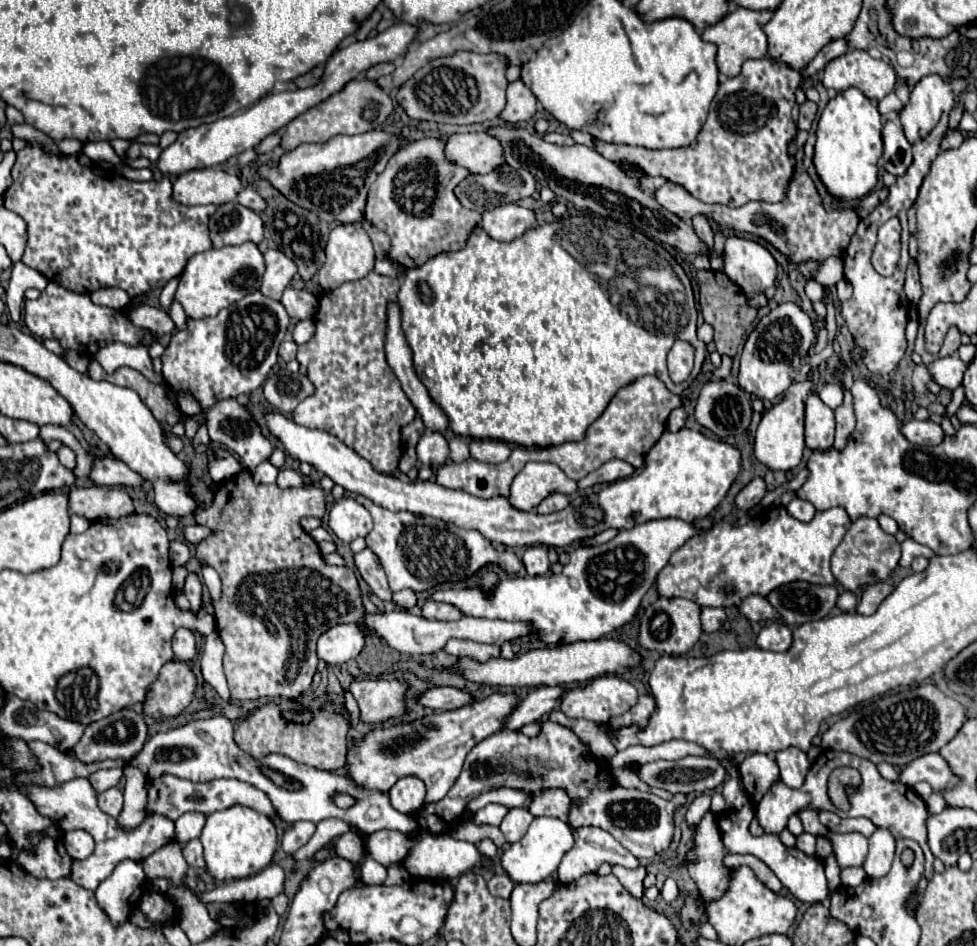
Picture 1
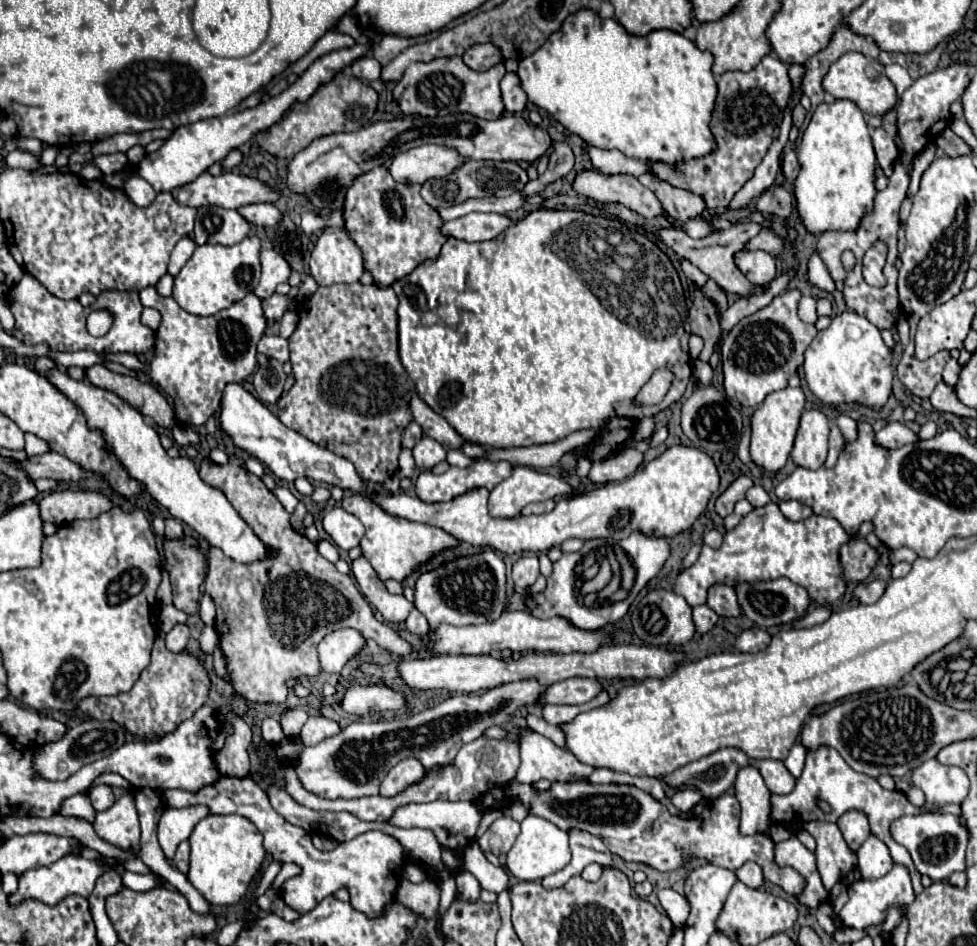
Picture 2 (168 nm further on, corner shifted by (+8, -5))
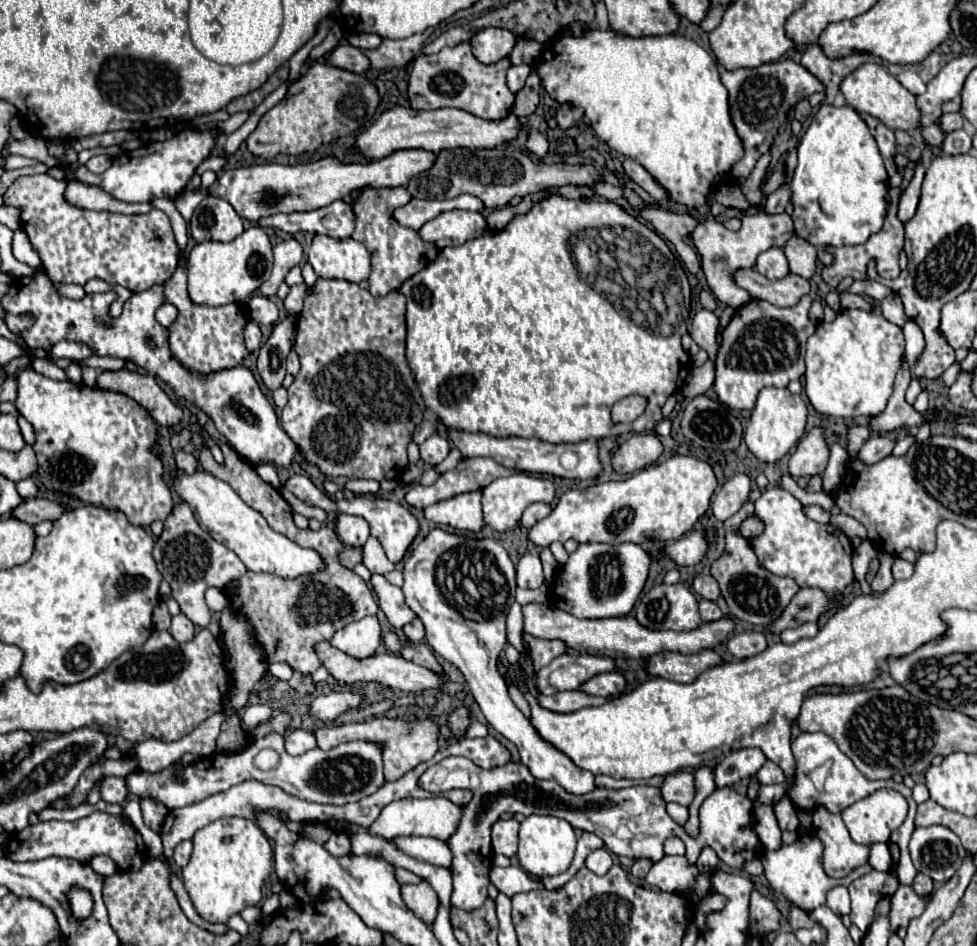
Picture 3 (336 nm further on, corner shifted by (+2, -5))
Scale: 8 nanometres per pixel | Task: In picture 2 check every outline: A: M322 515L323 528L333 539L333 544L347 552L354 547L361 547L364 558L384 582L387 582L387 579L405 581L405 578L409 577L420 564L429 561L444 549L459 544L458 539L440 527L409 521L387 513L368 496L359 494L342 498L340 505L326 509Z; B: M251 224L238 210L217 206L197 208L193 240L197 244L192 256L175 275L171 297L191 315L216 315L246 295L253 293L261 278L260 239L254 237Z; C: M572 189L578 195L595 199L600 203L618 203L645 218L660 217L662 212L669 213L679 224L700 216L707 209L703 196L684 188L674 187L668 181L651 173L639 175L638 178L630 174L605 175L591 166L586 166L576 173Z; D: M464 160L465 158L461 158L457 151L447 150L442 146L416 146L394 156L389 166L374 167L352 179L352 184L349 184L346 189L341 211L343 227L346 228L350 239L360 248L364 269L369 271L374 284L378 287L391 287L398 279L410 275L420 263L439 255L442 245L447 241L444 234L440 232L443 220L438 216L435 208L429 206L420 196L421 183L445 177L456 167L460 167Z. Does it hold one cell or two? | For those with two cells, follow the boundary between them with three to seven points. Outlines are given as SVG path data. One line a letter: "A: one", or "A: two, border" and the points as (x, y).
A: two, border (339, 505), (352, 514), (364, 527), (364, 534), (359, 540), (359, 545)
B: two, border (252, 234), (245, 236), (234, 244), (224, 245), (204, 242), (197, 245)
C: two, border (636, 178), (655, 196), (664, 211)
D: two, border (387, 166), (388, 173), (395, 180), (420, 184)

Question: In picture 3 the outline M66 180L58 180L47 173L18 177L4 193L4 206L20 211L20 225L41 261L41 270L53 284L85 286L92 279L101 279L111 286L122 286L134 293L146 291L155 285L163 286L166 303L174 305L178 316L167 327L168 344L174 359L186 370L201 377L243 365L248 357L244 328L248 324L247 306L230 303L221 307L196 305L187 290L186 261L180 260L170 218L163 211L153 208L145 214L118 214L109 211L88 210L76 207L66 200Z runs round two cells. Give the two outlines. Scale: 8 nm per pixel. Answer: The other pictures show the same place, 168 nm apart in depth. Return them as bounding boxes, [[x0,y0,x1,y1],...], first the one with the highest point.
[[4,173,179,293],[163,261,248,377]]

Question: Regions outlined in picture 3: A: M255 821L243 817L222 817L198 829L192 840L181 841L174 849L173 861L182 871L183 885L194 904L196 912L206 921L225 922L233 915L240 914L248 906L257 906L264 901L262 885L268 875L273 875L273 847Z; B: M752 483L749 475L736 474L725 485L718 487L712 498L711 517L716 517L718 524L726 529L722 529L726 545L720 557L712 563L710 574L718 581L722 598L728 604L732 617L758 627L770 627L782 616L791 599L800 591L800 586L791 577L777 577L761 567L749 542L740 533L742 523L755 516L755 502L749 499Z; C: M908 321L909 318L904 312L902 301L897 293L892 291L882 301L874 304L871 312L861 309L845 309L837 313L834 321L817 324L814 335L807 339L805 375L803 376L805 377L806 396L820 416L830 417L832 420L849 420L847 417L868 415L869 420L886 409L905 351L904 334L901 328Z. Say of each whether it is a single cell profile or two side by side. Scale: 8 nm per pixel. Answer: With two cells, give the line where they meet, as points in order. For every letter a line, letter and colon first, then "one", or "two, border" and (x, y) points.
A: two, border (191, 840), (191, 854), (181, 869)
B: two, border (748, 498), (733, 515), (721, 524)
C: two, border (877, 304), (879, 311), (887, 320), (901, 327)

